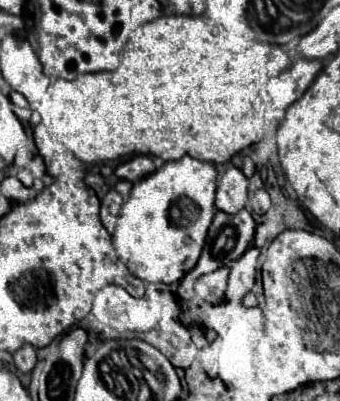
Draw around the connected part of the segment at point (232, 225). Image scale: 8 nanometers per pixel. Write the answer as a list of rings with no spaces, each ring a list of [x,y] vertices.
[[[247,209],[235,213],[235,215],[227,215],[223,211],[217,211],[211,227],[209,227],[209,233],[207,233],[207,241],[203,245],[203,253],[201,253],[201,259],[199,263],[181,279],[175,295],[177,299],[181,301],[191,301],[195,297],[195,291],[193,291],[193,281],[205,273],[211,273],[211,271],[217,271],[219,267],[227,267],[231,265],[237,257],[241,257],[249,247],[251,247],[251,241],[253,241],[253,235],[255,235],[255,221],[251,217],[251,213]]]

